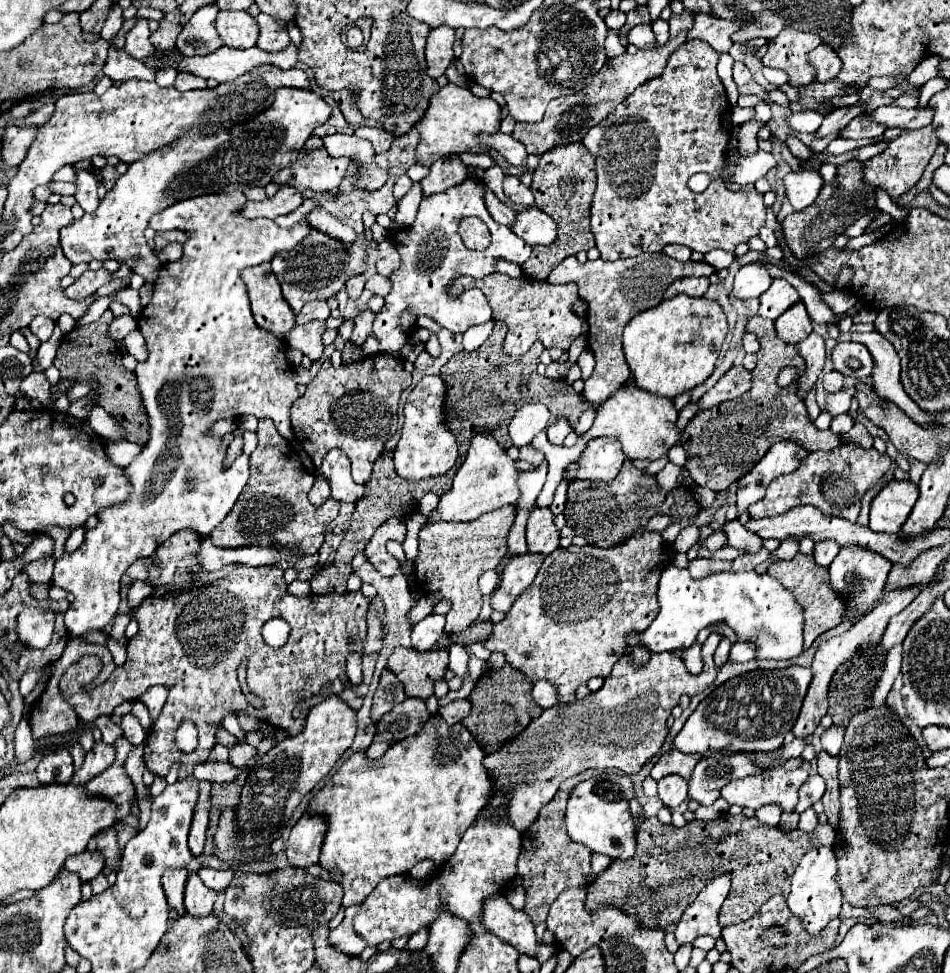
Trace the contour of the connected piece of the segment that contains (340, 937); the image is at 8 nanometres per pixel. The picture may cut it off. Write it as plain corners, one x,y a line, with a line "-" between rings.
357,904
355,906
349,906
345,910
343,922
335,930
331,930
329,936
327,936
331,948
335,948
339,952
345,952
349,956
359,956
365,950
365,946
367,946
367,942
353,928
353,918
355,918
357,910
359,910

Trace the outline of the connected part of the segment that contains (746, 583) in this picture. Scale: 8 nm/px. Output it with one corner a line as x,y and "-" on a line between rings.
669,566
661,572
657,590
659,614
645,632
629,632
629,646
645,646
649,652
667,652
691,646
701,628
725,620
733,628
737,642
753,642
755,658
789,660
803,652
803,612
777,580
751,572
723,572
701,580
689,576
687,568

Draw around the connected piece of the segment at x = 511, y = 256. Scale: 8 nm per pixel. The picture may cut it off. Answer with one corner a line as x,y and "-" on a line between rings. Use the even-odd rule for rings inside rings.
467,178
461,184
451,186
441,194
425,196
419,204
419,212
413,226
395,236
393,242
397,242
397,250
401,254
401,268
391,274
391,284
393,284
391,292
385,296
385,308
375,316
373,324
381,352
389,352
391,356
401,356
401,348
409,340
409,336
401,334
399,330
399,314
405,308
411,308
415,316
425,314
433,318
437,324
455,334
463,334
467,328
485,324
493,318
489,302
480,289
471,288
461,292
459,296
453,296
447,292
447,288
461,276
471,276
471,278
489,276
493,272
493,262
497,258
505,258
507,262
521,266
531,256
531,246
525,244
509,228
491,220
483,196
485,196
485,184
477,178
-
465,216
477,216
487,224
491,232
491,244
485,250
473,252
461,242
459,222

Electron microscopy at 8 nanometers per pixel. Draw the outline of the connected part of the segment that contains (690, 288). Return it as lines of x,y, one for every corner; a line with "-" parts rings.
699,276
699,278
683,278
683,280
675,280
667,292
665,292
665,300
677,296
677,294
687,294
691,298
701,298
705,294
705,290
709,288
709,278

